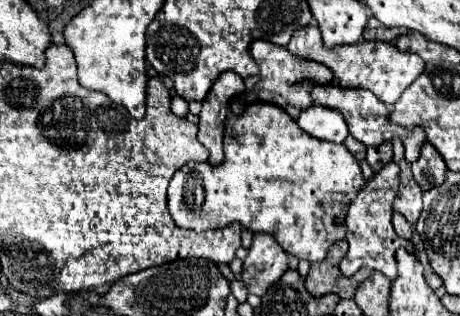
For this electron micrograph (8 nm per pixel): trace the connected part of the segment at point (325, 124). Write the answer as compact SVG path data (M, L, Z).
M312 105L308 107L300 117L298 125L312 137L324 139L324 141L334 141L334 143L344 143L348 135L348 127L344 123L344 117L340 111L322 107L322 105Z

